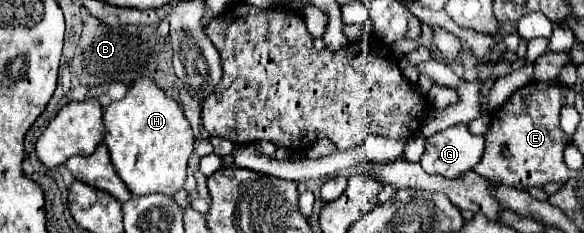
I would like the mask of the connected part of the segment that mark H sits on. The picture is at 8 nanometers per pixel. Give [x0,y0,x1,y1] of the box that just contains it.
[103,75,195,195]

